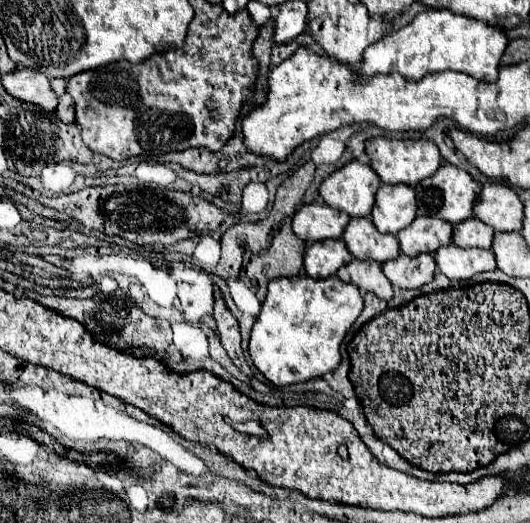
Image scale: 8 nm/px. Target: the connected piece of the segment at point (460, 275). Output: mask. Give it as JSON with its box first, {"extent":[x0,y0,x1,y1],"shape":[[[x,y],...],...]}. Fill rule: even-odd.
{"extent":[434,243,496,281],"shape":[[[454,243],[440,247],[434,253],[434,261],[452,281],[466,281],[478,273],[496,269],[494,253],[490,249],[464,249]]]}

